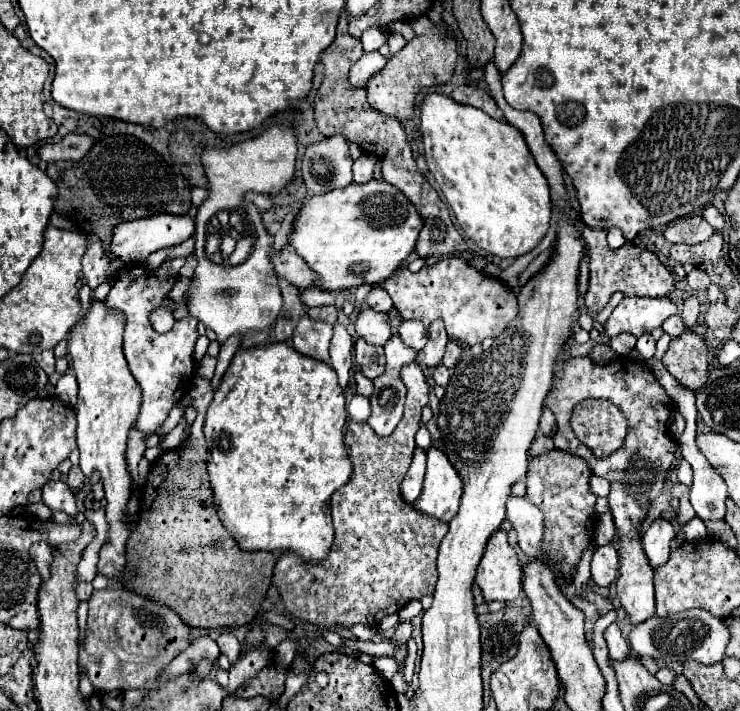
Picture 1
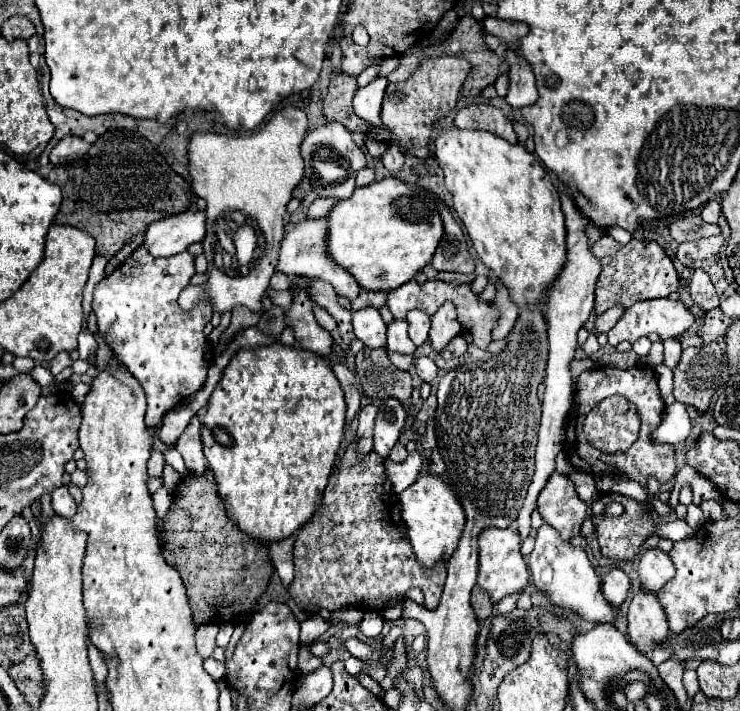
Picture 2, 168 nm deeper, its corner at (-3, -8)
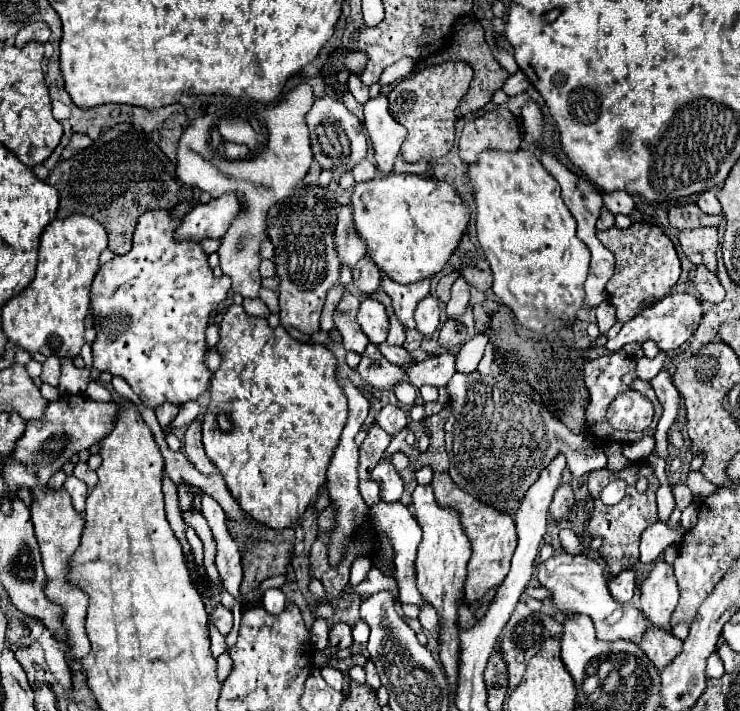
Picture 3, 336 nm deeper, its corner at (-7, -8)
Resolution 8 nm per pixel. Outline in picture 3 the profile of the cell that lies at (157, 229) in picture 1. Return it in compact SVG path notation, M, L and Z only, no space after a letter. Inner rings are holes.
M231 194L211 200L209 204L197 204L183 216L181 226L175 230L175 238L195 242L203 238L223 238L237 212L239 202Z

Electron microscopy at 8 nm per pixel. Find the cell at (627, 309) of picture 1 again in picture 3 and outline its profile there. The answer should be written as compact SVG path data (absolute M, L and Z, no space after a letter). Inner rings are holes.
M669 294L665 298L661 298L659 302L655 302L653 306L645 308L641 314L637 314L633 320L629 320L627 324L623 324L621 332L609 340L605 344L605 348L609 352L617 352L621 350L625 344L631 344L631 342L639 342L643 344L645 340L653 340L661 350L669 352L669 350L675 350L679 348L685 340L689 340L693 336L693 332L697 330L699 322L701 322L701 302L699 298L691 296L691 294Z

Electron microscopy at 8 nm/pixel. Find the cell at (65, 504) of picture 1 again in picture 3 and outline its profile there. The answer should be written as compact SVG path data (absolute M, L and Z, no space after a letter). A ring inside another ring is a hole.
M71 476L71 478L65 480L63 488L69 492L69 496L71 496L71 500L73 500L73 508L75 508L77 512L83 512L83 508L85 508L85 498L87 498L87 492L89 492L87 486L85 486L81 480L77 480L75 476Z

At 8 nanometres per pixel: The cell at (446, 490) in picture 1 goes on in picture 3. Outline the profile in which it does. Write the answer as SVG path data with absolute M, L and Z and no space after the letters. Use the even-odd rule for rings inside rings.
M417 484L413 490L415 520L423 530L423 540L417 548L417 590L433 604L439 614L443 634L441 642L441 664L447 672L447 680L455 688L457 664L459 664L459 638L457 638L457 602L463 598L463 584L467 576L467 562L471 556L471 542L461 526L461 516L453 508L445 508L435 500L431 484Z

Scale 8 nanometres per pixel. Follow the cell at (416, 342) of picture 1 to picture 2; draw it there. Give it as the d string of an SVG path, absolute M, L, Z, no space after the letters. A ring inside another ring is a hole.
M411 310L407 314L407 322L409 322L409 336L411 336L413 344L421 346L423 342L427 342L431 318L425 312L421 312L421 310Z

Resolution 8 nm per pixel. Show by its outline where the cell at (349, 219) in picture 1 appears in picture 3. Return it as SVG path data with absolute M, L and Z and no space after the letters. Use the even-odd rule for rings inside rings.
M387 174L355 184L351 196L351 210L355 230L359 238L367 244L367 256L379 266L381 272L385 272L391 280L399 284L419 282L441 272L469 222L469 210L463 206L451 184L427 180L417 174Z

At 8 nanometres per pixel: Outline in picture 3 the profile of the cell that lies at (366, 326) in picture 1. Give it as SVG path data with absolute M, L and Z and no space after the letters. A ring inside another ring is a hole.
M365 298L357 312L357 322L373 344L379 346L385 342L387 330L389 330L389 318L387 318L385 306L381 302L377 302L373 298Z

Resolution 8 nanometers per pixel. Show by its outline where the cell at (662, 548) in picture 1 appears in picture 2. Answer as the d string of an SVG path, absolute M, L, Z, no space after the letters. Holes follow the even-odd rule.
M645 550L639 560L639 584L645 592L657 594L671 578L675 576L675 566L671 564L671 558L655 550Z

